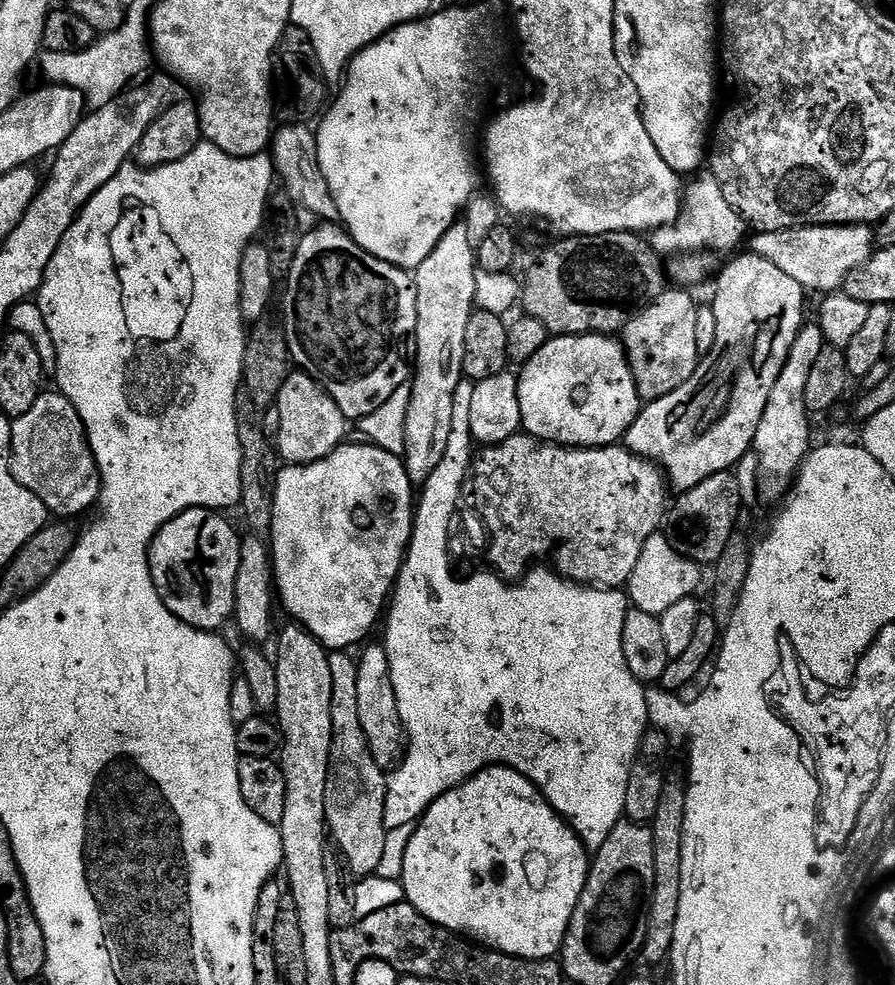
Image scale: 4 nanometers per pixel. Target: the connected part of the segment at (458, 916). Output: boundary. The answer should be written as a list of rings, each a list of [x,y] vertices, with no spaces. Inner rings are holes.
[[[493,764],[474,774],[467,782],[458,785],[454,790],[442,794],[431,804],[411,829],[412,837],[404,848],[404,861],[400,864],[399,883],[404,889],[404,900],[414,905],[430,922],[448,928],[465,938],[483,942],[497,952],[505,952],[527,960],[550,960],[559,953],[564,945],[564,935],[570,926],[570,918],[578,906],[578,898],[582,898],[582,890],[586,886],[586,878],[590,867],[590,852],[580,841],[580,836],[572,829],[571,824],[558,815],[546,802],[544,795],[518,770],[507,768],[504,764]]]

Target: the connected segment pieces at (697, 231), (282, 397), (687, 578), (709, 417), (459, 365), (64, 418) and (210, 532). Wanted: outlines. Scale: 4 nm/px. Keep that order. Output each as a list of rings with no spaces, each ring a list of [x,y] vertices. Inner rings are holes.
[[[704,174],[701,180],[687,185],[680,217],[673,224],[665,224],[663,228],[655,229],[651,233],[650,243],[652,249],[664,258],[697,250],[731,253],[733,251],[731,248],[735,244],[742,243],[744,235],[746,240],[749,232],[749,224],[740,217],[738,210],[734,210],[734,206],[730,206],[730,202],[726,202],[726,194],[722,194],[722,186],[712,175]]]
[[[299,370],[286,378],[275,405],[278,418],[274,422],[274,444],[285,465],[309,464],[326,458],[349,439],[350,421],[338,410],[338,402],[314,378]]]
[[[657,534],[648,539],[646,546],[642,546],[638,566],[634,566],[634,574],[630,574],[626,585],[626,595],[632,608],[660,617],[670,610],[670,606],[674,606],[674,602],[682,602],[697,595],[695,592],[700,584],[700,572],[701,565],[679,552],[667,535]]]
[[[751,254],[735,256],[721,270],[720,277],[716,280],[716,297],[710,300],[714,319],[718,322],[718,338],[714,338],[714,350],[703,353],[694,374],[682,382],[678,390],[657,400],[647,401],[623,439],[628,451],[659,466],[667,483],[677,493],[698,486],[698,482],[714,474],[735,469],[743,456],[753,451],[758,422],[762,422],[766,402],[770,402],[770,390],[774,390],[774,382],[778,382],[782,366],[786,366],[794,338],[806,323],[806,289],[801,284],[794,282],[790,274],[778,270],[774,262],[766,262],[766,258]]]
[[[463,222],[452,224],[450,230],[442,236],[438,246],[419,264],[414,272],[418,305],[418,326],[414,337],[414,369],[410,383],[410,405],[406,410],[406,430],[404,431],[404,469],[413,486],[422,486],[438,468],[446,454],[446,445],[450,442],[450,430],[454,426],[454,394],[464,379],[464,360],[466,328],[475,309],[478,275],[474,245],[467,237]]]
[[[58,390],[41,391],[34,406],[26,414],[12,420],[12,473],[26,490],[33,492],[48,507],[56,518],[72,518],[79,512],[95,505],[100,497],[100,471],[96,469],[96,459],[88,445],[88,435],[84,433],[84,423],[74,406]]]
[[[191,508],[182,514],[178,514],[170,522],[166,522],[166,526],[162,526],[162,530],[156,532],[156,537],[148,546],[148,565],[150,566],[150,574],[154,578],[154,586],[158,590],[158,594],[162,598],[162,602],[170,610],[170,614],[174,614],[182,622],[186,622],[190,626],[200,628],[204,632],[216,632],[224,623],[233,619],[236,611],[236,603],[234,602],[234,582],[238,582],[238,562],[240,561],[240,542],[241,533],[236,533],[236,528],[227,520],[227,515],[221,514],[219,511],[210,508]]]

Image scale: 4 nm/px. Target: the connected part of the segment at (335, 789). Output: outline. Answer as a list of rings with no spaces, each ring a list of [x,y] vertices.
[[[336,650],[328,657],[330,674],[334,678],[332,687],[332,705],[330,718],[334,722],[332,731],[332,749],[330,750],[330,770],[326,778],[326,825],[335,847],[344,855],[349,868],[357,877],[368,876],[384,860],[384,851],[388,848],[388,836],[384,822],[384,803],[388,793],[388,782],[385,769],[372,761],[370,746],[366,742],[366,734],[362,734],[362,721],[358,719],[358,670],[356,660],[347,651]]]

